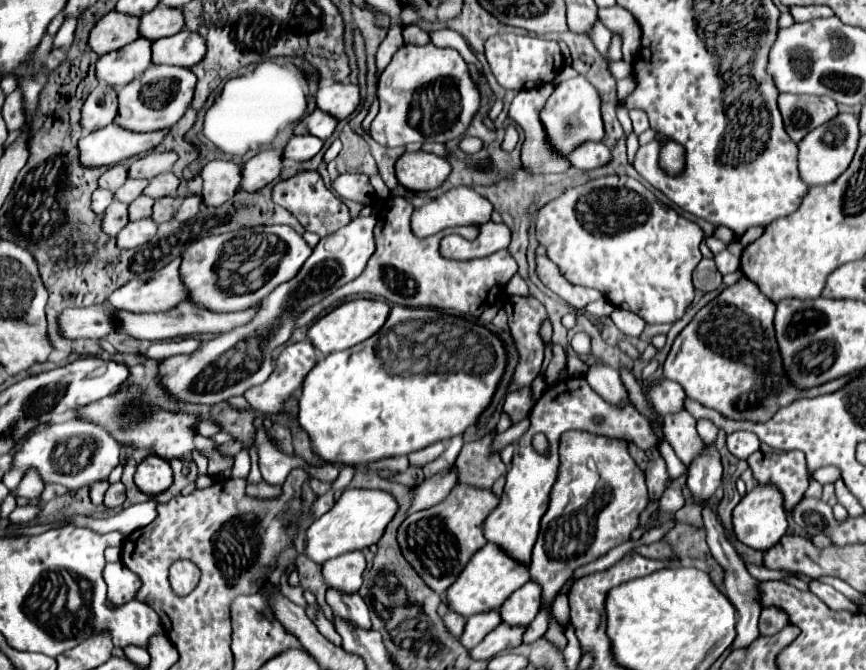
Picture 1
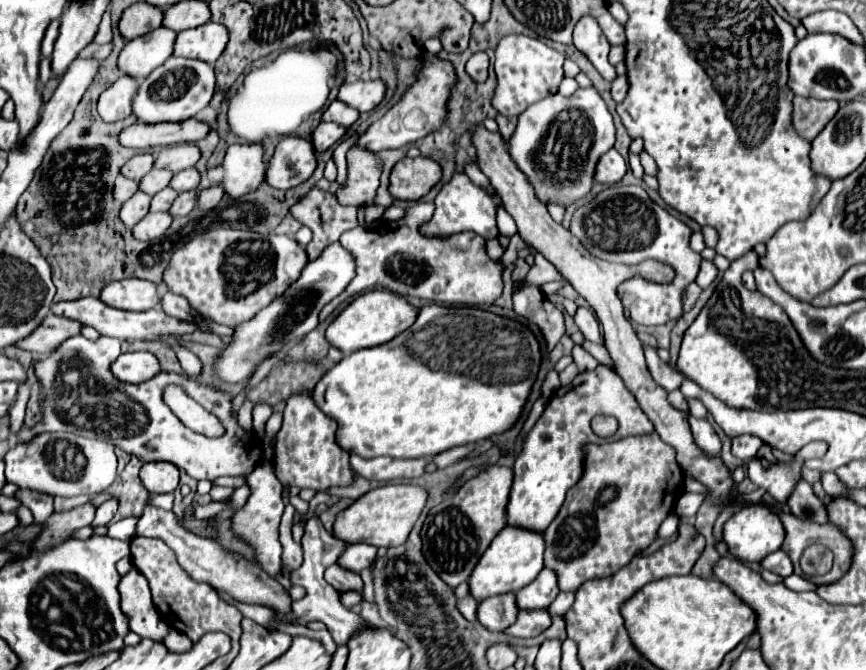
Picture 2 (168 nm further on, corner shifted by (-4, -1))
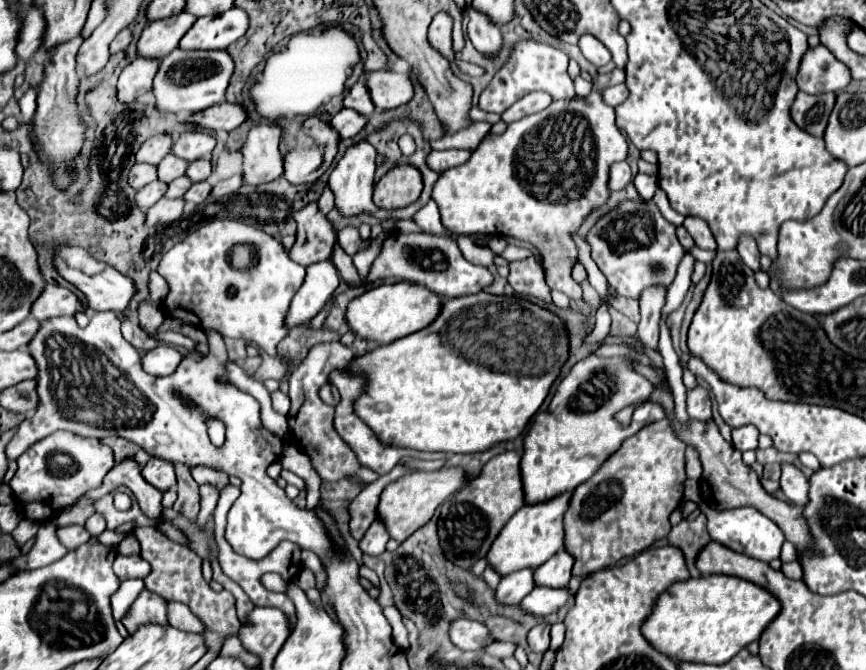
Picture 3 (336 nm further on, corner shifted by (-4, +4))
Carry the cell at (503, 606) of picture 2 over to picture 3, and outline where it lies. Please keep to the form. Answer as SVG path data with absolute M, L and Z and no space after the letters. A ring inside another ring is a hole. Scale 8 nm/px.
M524 569L524 571L514 571L512 575L502 577L496 593L498 599L508 605L518 605L536 587L536 583L532 583L532 575L534 571Z

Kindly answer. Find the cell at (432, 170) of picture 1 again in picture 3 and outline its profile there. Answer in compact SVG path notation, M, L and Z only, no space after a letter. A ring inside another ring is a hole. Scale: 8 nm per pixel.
M412 165L390 169L374 185L374 203L380 209L400 209L414 203L422 191L422 175Z

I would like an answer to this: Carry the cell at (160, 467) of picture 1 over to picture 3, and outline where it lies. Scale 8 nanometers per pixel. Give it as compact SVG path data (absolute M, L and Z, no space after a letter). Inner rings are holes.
M152 457L152 459L146 463L146 467L142 469L142 475L144 475L144 479L146 479L150 485L154 485L154 487L160 489L160 491L166 491L166 489L170 489L170 487L176 485L174 465L168 463L168 461L164 461L164 459Z

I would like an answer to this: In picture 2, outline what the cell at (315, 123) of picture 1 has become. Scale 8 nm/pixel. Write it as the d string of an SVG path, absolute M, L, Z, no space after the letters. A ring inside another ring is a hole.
M334 100L326 112L322 114L322 122L334 122L334 124L344 124L344 128L352 126L356 120L360 118L360 112L356 112L354 108L348 108L344 102Z

